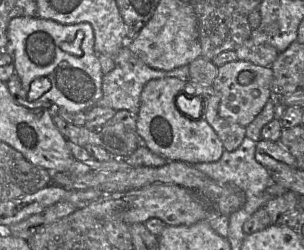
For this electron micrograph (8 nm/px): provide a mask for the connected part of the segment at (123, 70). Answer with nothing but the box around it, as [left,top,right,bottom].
[97,39,190,115]

